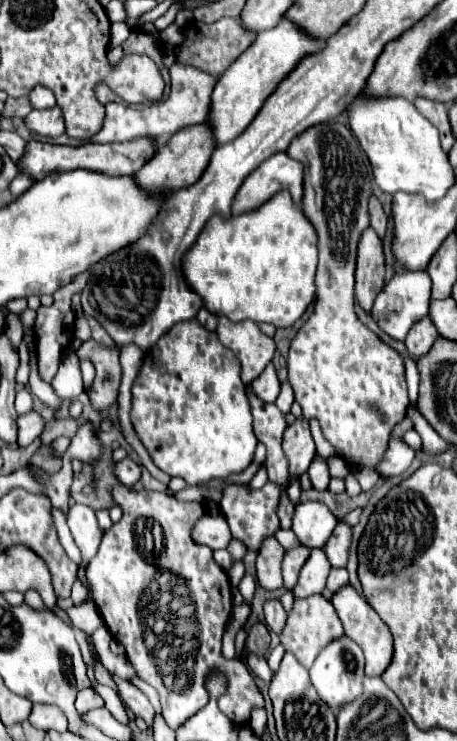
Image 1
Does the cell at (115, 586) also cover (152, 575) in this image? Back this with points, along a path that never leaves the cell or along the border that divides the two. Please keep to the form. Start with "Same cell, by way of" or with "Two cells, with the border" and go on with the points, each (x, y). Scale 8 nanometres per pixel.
Same cell, by way of (132, 572)

